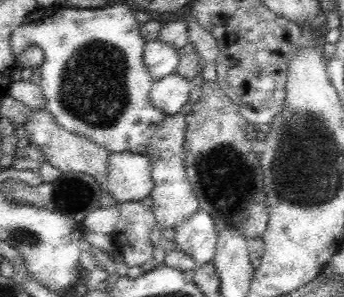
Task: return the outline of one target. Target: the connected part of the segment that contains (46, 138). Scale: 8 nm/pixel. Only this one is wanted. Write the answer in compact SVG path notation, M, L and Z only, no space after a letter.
M46 109L32 110L28 114L24 128L30 145L35 145L41 150L45 154L44 160L51 164L51 166L58 168L61 173L72 170L73 172L90 174L100 184L103 194L107 192L107 162L111 152L105 147L101 147L85 136L65 131L59 124L56 124L53 115Z

